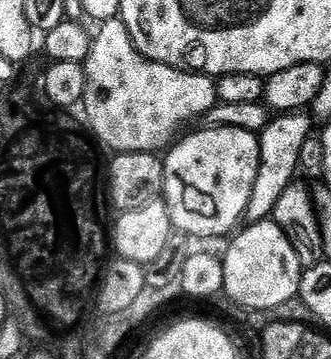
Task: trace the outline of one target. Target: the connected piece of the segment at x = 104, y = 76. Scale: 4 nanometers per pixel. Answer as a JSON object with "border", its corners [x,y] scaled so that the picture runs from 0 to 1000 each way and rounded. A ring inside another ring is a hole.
{"border":[[[356,45],[299,64],[293,84],[266,162],[248,175],[260,201],[248,306],[266,315],[275,370],[299,404],[329,407],[350,429],[492,421],[523,404],[565,340],[656,292],[653,228],[631,209],[541,195],[429,156],[399,120],[399,92]]]}

